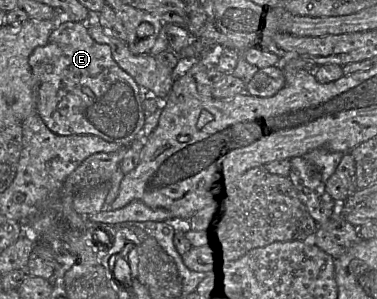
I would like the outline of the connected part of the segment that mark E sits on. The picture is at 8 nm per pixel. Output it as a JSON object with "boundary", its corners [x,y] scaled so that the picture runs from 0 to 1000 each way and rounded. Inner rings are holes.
{"boundary":[[[154,60],[125,147],[82,177],[77,217],[95,264],[95,378],[141,445],[164,455],[252,452],[332,492],[377,452],[390,391],[379,334],[390,311],[308,211],[294,161],[257,144],[239,120],[231,77]]]}

